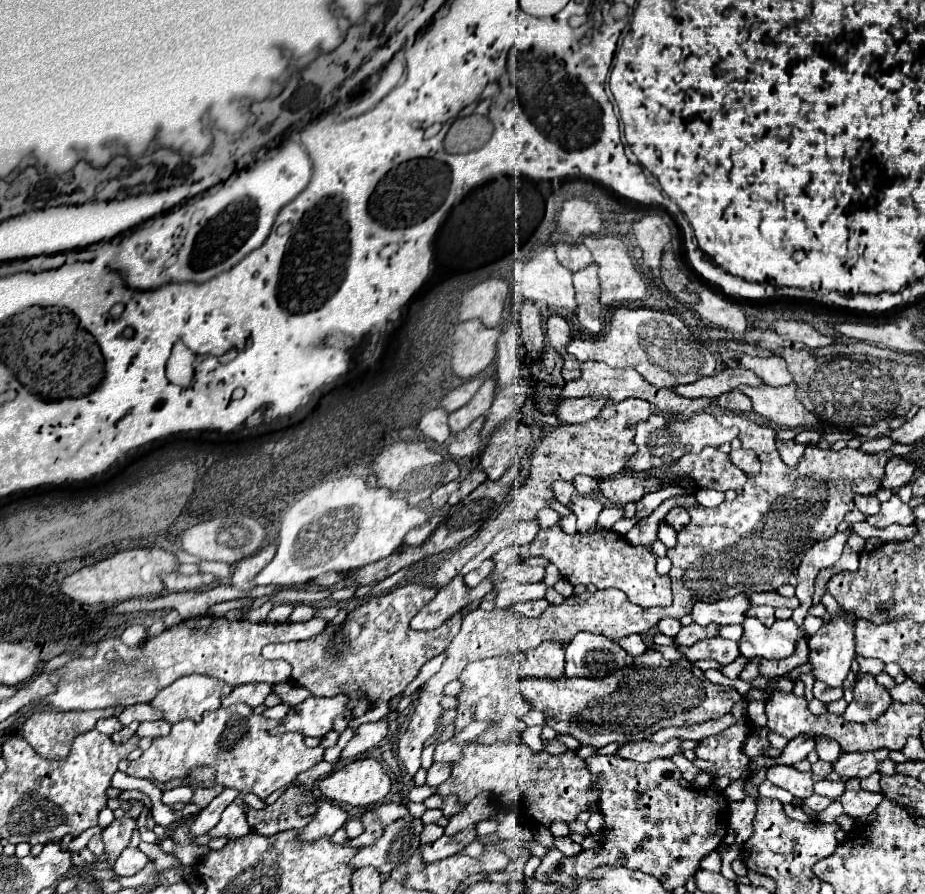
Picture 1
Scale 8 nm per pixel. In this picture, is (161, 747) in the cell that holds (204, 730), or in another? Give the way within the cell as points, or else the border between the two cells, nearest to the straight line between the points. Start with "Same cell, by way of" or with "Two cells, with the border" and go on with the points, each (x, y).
Same cell, by way of (182, 738)

